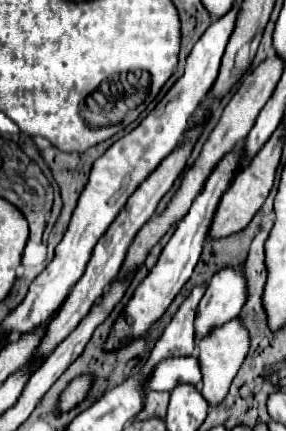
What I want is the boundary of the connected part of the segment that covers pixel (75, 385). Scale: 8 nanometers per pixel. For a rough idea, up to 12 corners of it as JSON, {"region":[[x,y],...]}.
{"region":[[93,376],[73,378],[59,396],[57,410],[71,412],[91,390]]}

